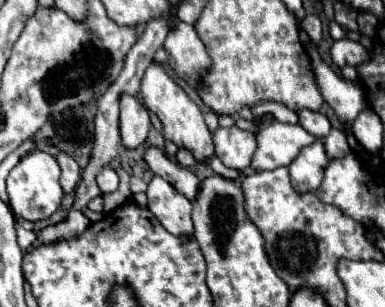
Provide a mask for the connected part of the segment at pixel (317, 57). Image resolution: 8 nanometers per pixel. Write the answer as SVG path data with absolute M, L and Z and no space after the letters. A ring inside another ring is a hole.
M299 28L299 38L301 38L307 54L311 56L311 70L313 70L315 84L317 84L321 96L335 110L335 114L339 116L341 122L351 124L357 118L357 114L367 106L365 98L363 98L363 90L357 84L353 84L351 80L341 80L341 76L337 76L323 62L319 48L307 36L307 32L303 32L301 28Z

